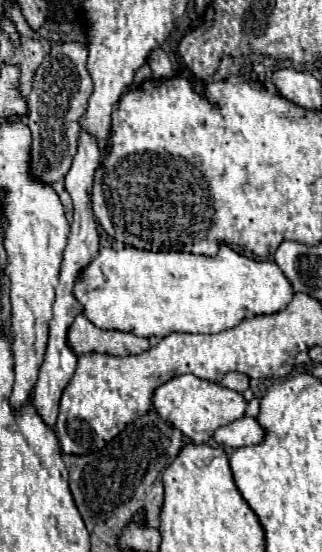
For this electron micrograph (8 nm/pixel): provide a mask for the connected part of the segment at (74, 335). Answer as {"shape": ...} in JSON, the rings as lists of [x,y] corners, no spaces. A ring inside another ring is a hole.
{"shape":[[[78,316],[68,328],[68,346],[76,356],[98,352],[110,356],[128,356],[142,354],[148,350],[148,338],[138,338],[134,334],[100,330],[90,324],[84,316]]]}

